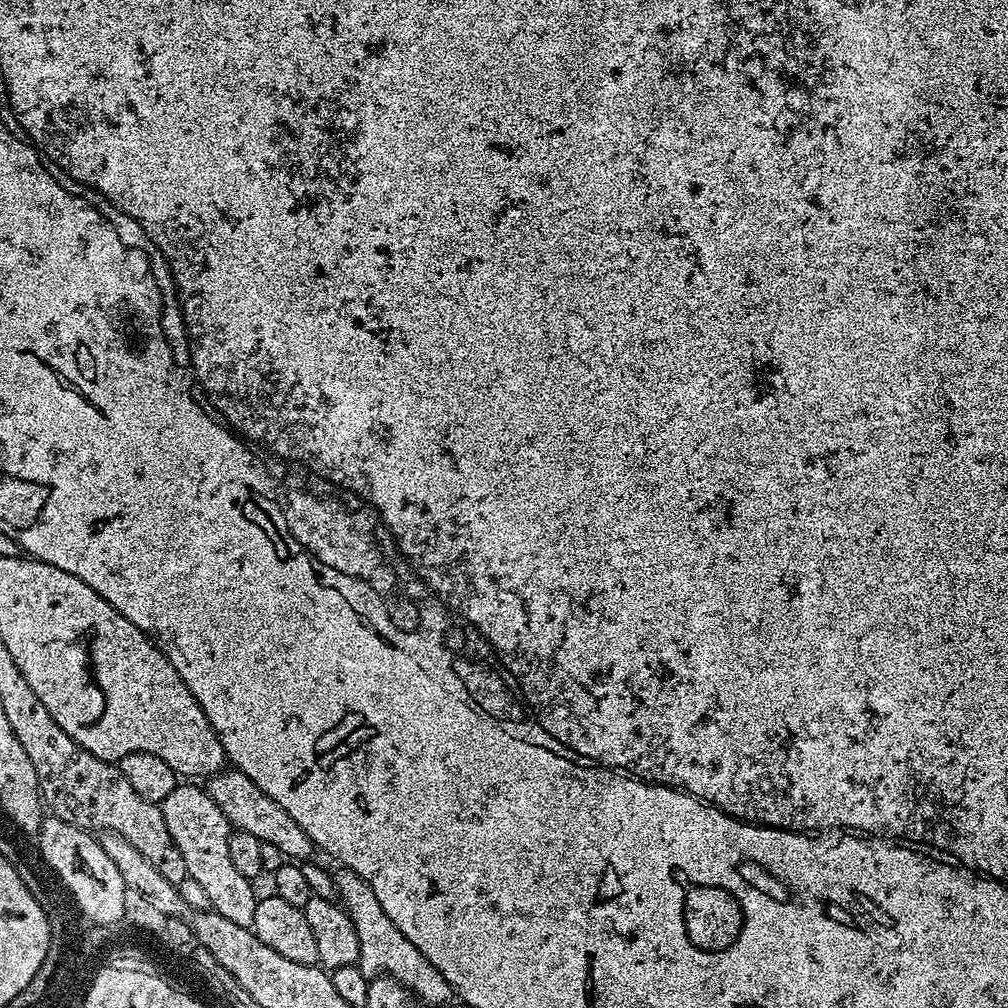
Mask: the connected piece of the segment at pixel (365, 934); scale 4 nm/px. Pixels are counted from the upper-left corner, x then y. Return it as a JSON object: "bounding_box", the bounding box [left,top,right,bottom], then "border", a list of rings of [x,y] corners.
{"bounding_box":[331,867,453,1004],"border":[[[337,867],[331,873],[333,884],[340,895],[339,903],[345,912],[348,913],[350,922],[354,922],[354,930],[358,934],[358,946],[360,947],[360,958],[358,966],[362,974],[366,977],[393,976],[402,986],[406,986],[412,995],[421,1001],[436,1004],[439,1000],[453,999],[452,988],[442,978],[430,961],[421,954],[418,946],[390,922],[390,917],[386,915],[386,910],[378,903],[378,898],[374,898],[374,892],[360,876],[354,874],[349,868]]]}

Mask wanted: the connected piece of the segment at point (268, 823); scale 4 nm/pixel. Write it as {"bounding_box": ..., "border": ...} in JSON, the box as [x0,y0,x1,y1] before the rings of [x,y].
{"bounding_box":[206,770,314,862],"border":[[[221,770],[215,776],[207,777],[206,791],[218,810],[226,814],[235,831],[254,834],[254,838],[258,838],[261,843],[276,846],[289,861],[308,862],[313,859],[314,845],[306,830],[302,830],[302,826],[298,826],[298,822],[294,822],[294,818],[290,818],[290,814],[286,814],[286,810],[282,810],[282,806],[278,806],[274,798],[262,794],[262,790],[258,790],[258,786],[254,786],[254,782],[246,778],[246,774],[235,770]]]}

